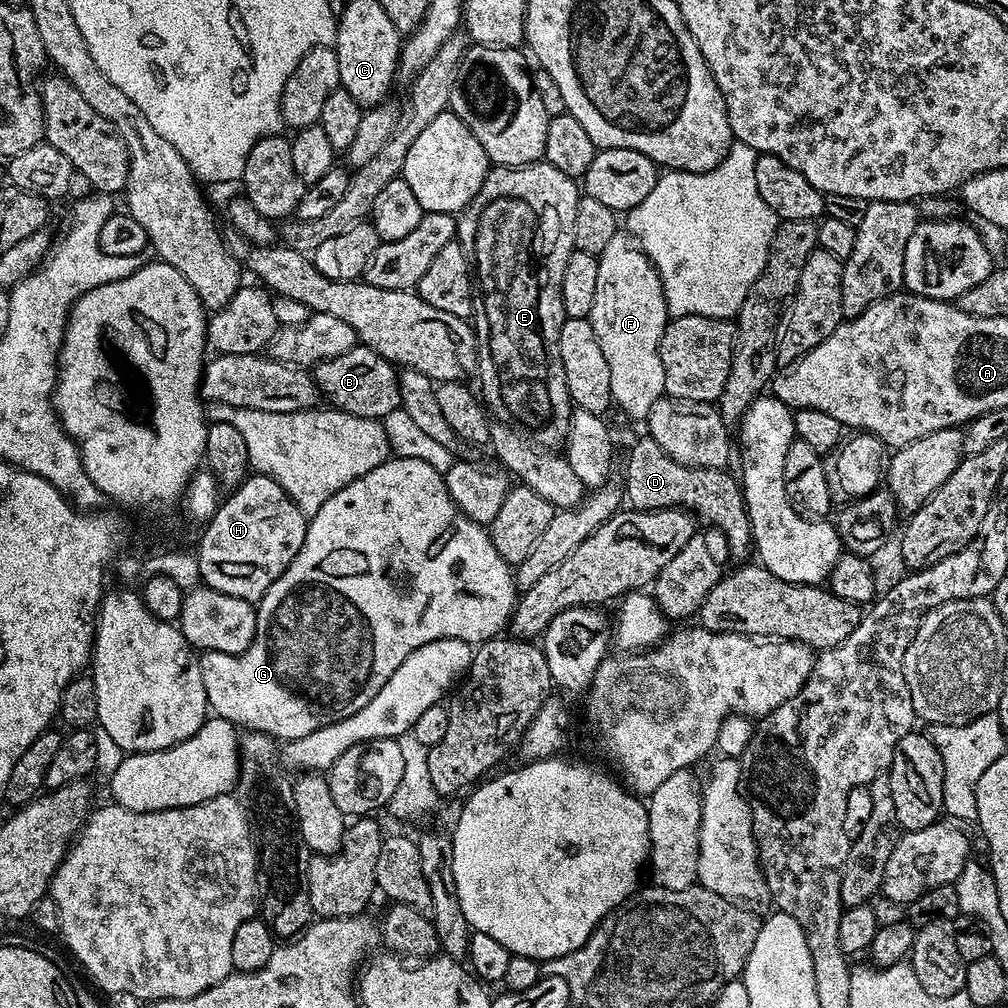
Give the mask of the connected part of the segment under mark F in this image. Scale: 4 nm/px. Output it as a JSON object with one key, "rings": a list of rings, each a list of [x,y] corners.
{"rings":[[[618,234],[610,238],[610,246],[606,246],[606,250],[598,258],[598,290],[594,290],[594,306],[590,319],[594,334],[598,334],[600,339],[602,354],[606,354],[606,366],[610,366],[610,390],[615,407],[620,407],[630,419],[643,421],[650,414],[654,402],[658,402],[665,395],[660,343],[670,317],[660,275],[631,235]]]}

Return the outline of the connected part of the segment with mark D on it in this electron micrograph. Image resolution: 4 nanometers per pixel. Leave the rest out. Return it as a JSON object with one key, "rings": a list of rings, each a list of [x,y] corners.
{"rings":[[[644,434],[632,448],[628,456],[628,465],[624,468],[622,492],[633,509],[638,512],[650,512],[662,508],[682,508],[691,510],[701,521],[712,528],[720,528],[722,535],[732,547],[732,556],[736,562],[744,562],[750,556],[754,544],[752,524],[748,520],[748,506],[744,502],[742,484],[735,475],[724,468],[691,468],[674,462],[654,442],[651,436]]]}

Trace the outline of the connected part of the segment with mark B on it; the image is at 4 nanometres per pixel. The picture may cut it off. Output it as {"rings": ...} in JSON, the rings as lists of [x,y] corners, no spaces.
{"rings":[[[357,346],[315,365],[314,379],[321,397],[329,400],[333,409],[361,416],[367,420],[380,420],[400,408],[400,378],[393,361],[379,356],[373,348]]]}

